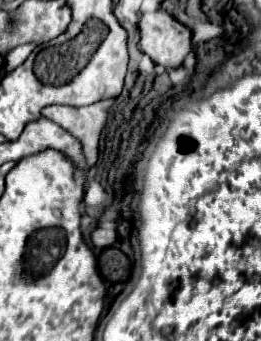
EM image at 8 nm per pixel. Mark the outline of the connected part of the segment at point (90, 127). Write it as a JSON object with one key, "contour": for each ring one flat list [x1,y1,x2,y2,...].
{"contour":[[103,100,83,108,51,104,41,110,41,116,59,124,63,130,67,130,71,136,75,136,81,142,83,156,89,168,97,162,97,144,111,106,113,100]]}

